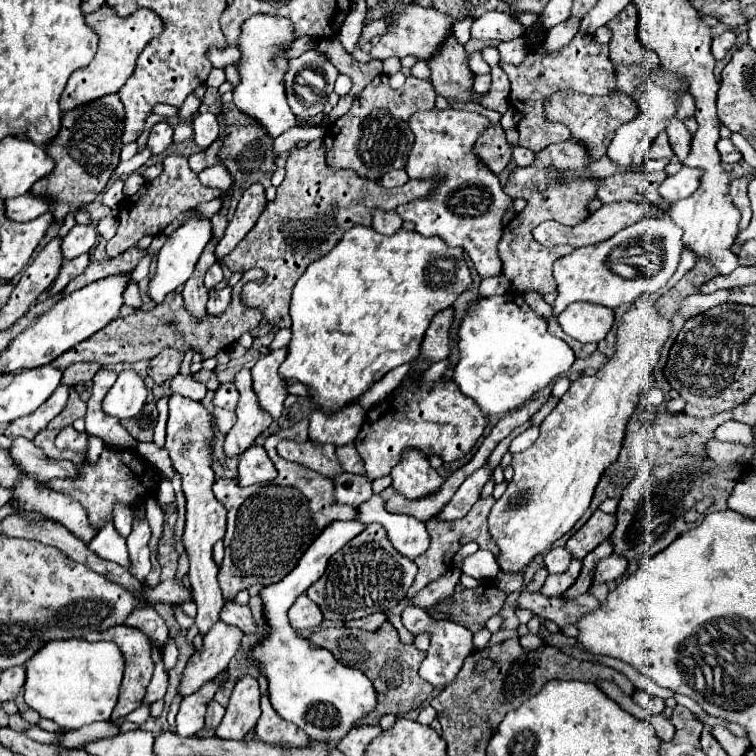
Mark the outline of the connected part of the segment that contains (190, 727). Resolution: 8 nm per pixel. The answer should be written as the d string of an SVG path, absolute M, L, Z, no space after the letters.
M221 674L207 684L203 684L195 694L181 700L181 708L177 714L177 734L179 736L195 736L205 726L205 710L213 700L215 692L223 682L227 682L227 674Z

